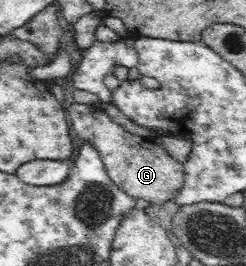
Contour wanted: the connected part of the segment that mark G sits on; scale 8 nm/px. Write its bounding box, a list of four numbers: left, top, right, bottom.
[66,104,184,205]

